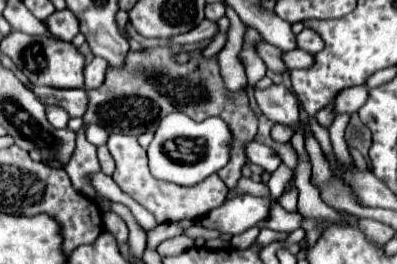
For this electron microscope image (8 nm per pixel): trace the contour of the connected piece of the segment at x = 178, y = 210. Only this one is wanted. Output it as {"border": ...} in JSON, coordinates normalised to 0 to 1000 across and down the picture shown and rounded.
{"border":[[[280,508],[270,530],[270,561],[280,576],[280,591],[290,598],[290,652],[285,652],[285,682],[295,689],[295,705],[325,735],[340,765],[350,765],[360,788],[370,788],[395,848],[411,841],[451,841],[451,833],[491,833],[506,811],[521,811],[526,795],[537,795],[542,780],[562,773],[572,750],[572,705],[567,689],[547,667],[531,659],[516,682],[486,697],[486,705],[451,705],[436,689],[416,689],[416,682],[395,682],[370,629],[370,568],[350,553],[345,515],[325,515],[325,508]]]}

